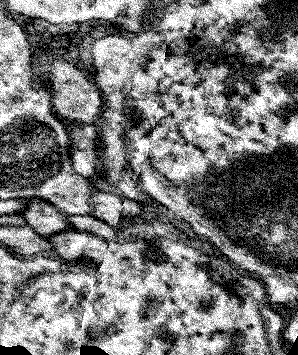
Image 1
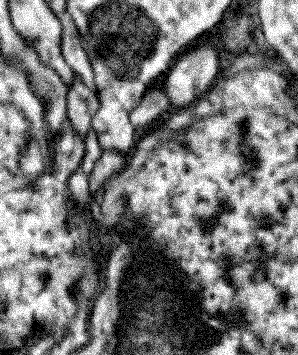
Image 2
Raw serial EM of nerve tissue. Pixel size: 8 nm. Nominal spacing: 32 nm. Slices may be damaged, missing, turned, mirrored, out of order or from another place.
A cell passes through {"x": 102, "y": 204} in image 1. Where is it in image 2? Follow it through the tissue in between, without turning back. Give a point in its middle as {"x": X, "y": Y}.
{"x": 112, "y": 163}

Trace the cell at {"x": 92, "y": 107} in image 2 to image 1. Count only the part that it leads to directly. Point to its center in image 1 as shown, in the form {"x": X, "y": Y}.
{"x": 42, "y": 217}

